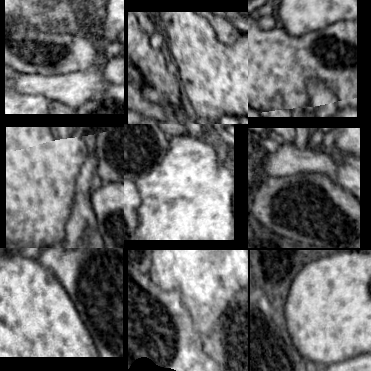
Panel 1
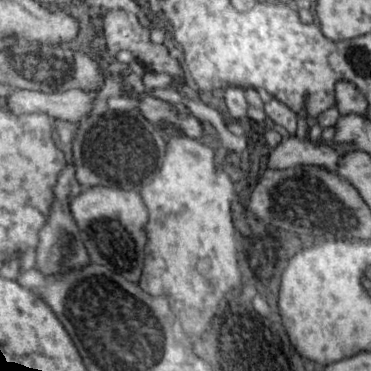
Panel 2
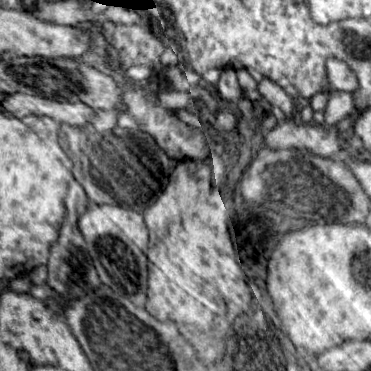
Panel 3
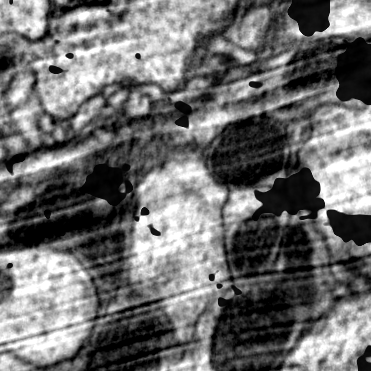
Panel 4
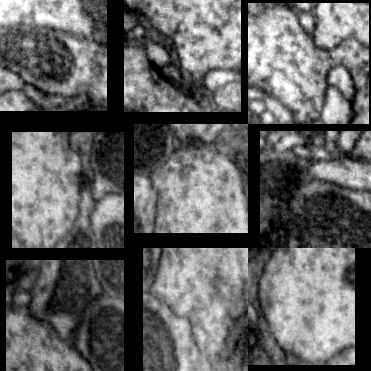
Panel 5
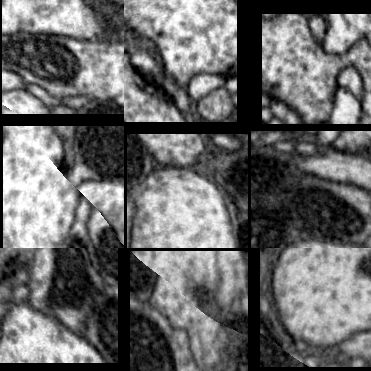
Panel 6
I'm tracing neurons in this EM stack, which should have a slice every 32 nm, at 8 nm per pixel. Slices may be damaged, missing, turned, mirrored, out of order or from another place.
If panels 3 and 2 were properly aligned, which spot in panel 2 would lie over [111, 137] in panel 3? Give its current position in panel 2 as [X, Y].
[101, 120]

